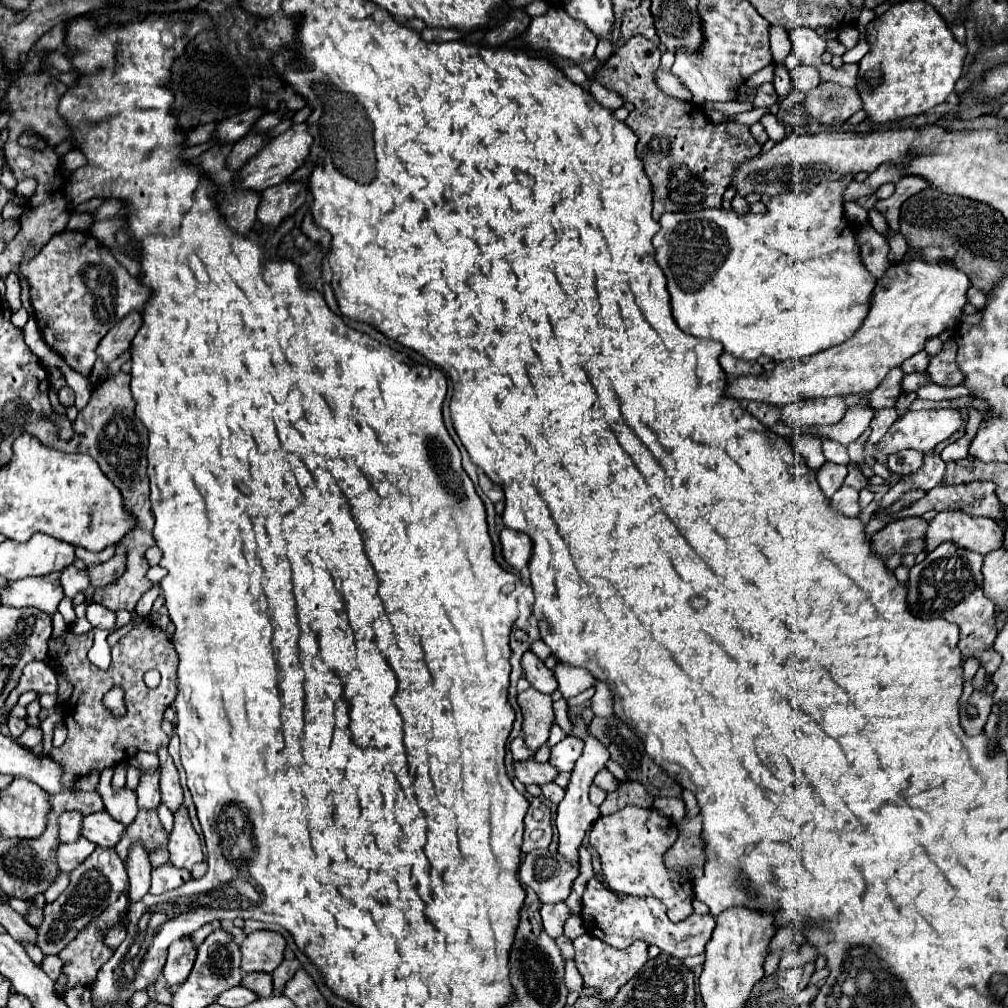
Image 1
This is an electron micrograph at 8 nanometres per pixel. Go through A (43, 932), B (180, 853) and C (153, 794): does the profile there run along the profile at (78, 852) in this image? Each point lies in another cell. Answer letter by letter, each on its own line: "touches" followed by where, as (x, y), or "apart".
A: touches (83, 861)
B: apart
C: apart

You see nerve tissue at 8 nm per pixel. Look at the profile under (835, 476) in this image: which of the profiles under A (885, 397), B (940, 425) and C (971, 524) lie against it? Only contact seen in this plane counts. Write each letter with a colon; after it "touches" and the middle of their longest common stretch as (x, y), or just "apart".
A: apart
B: apart
C: apart

